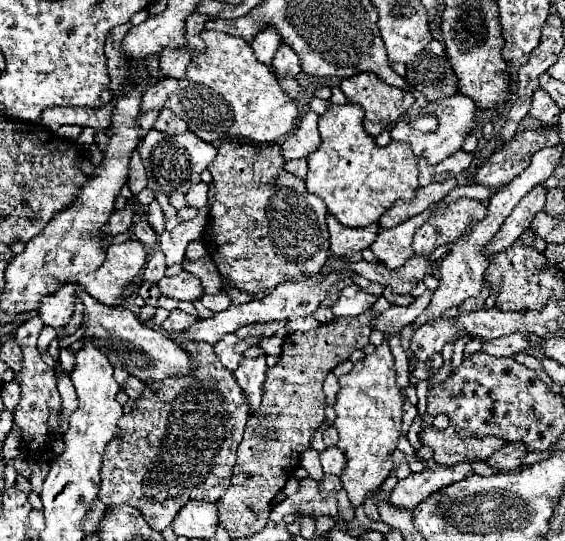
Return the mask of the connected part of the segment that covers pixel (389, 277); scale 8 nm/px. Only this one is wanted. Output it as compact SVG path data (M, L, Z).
M414 254L400 270L390 270L384 264L372 264L366 260L356 262L356 264L346 264L340 258L328 258L326 266L328 268L348 266L352 272L356 272L372 282L390 286L392 292L396 292L396 294L410 294L416 282L422 282L428 274L436 274L436 262L432 262L428 256L422 256L422 254Z

